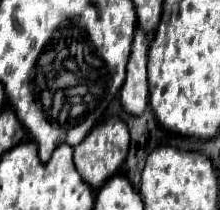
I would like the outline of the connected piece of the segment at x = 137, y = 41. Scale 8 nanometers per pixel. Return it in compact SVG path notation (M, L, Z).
M135 29L133 45L131 45L131 57L127 63L127 79L121 87L121 103L127 113L131 115L141 115L149 103L149 89L147 89L147 73L145 73L145 63L147 63L147 33L143 29Z

